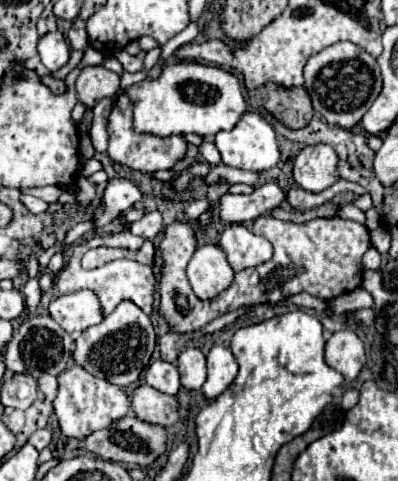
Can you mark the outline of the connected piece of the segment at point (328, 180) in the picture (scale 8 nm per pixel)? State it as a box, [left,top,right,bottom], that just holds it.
[293,145,337,193]

